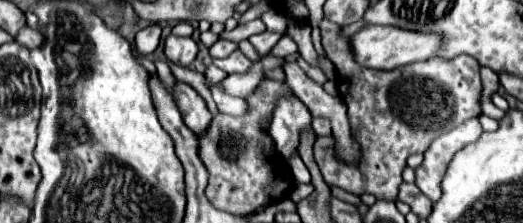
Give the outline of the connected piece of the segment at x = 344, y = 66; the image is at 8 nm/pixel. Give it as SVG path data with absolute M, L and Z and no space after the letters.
M322 18L320 34L324 34L324 50L336 66L340 98L348 106L352 134L360 142L364 156L360 164L344 164L336 160L332 136L316 138L314 158L322 170L324 182L356 196L368 192L376 198L396 200L406 158L416 152L426 152L432 140L442 132L468 118L480 116L480 64L476 58L460 54L456 58L430 58L394 70L374 70L354 60L350 38L342 36L338 24Z

